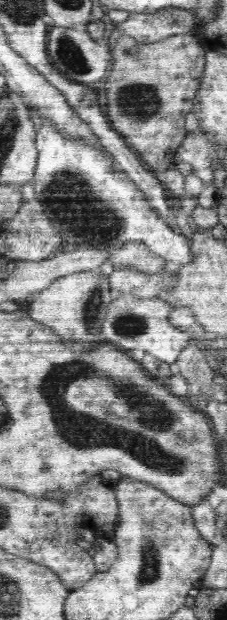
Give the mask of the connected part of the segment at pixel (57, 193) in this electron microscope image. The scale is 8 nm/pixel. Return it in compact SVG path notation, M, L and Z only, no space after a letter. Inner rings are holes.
M44 121L41 124L35 141L38 155L34 187L38 202L42 201L43 212L63 239L70 239L74 247L99 251L116 251L126 243L138 241L168 263L175 263L177 266L189 264L197 259L197 255L192 255L189 238L184 237L175 227L164 223L166 219L149 205L145 192L140 191L137 183L128 179L126 174L117 168L113 154L102 149L102 145L98 145L97 141L86 142L84 139L71 138L52 121Z

